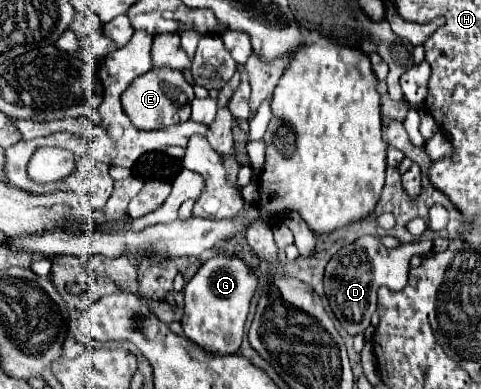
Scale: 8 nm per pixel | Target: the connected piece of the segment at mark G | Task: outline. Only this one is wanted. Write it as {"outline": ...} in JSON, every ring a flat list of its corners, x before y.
{"outline":[[216,254,214,258,206,260,184,288,186,306,180,320,184,336,208,354,236,354,240,350,244,324,256,286,256,276,240,258,230,254]]}

